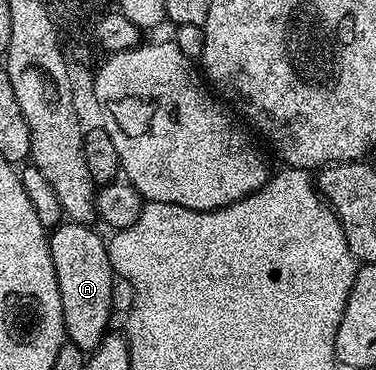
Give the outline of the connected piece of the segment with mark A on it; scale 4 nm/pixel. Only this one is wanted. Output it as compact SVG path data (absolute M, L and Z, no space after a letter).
M62 222L49 232L51 262L55 266L55 278L59 282L59 298L63 302L63 322L68 343L90 353L101 344L101 339L110 331L109 319L113 316L113 280L115 273L109 261L109 246L106 237L88 224Z

